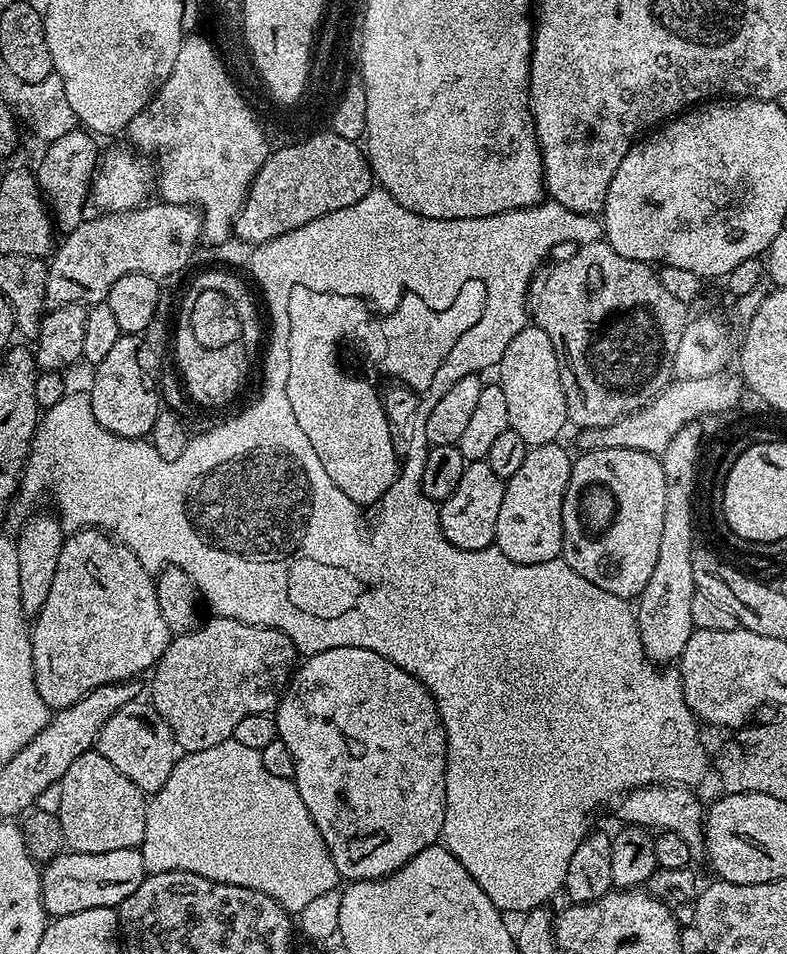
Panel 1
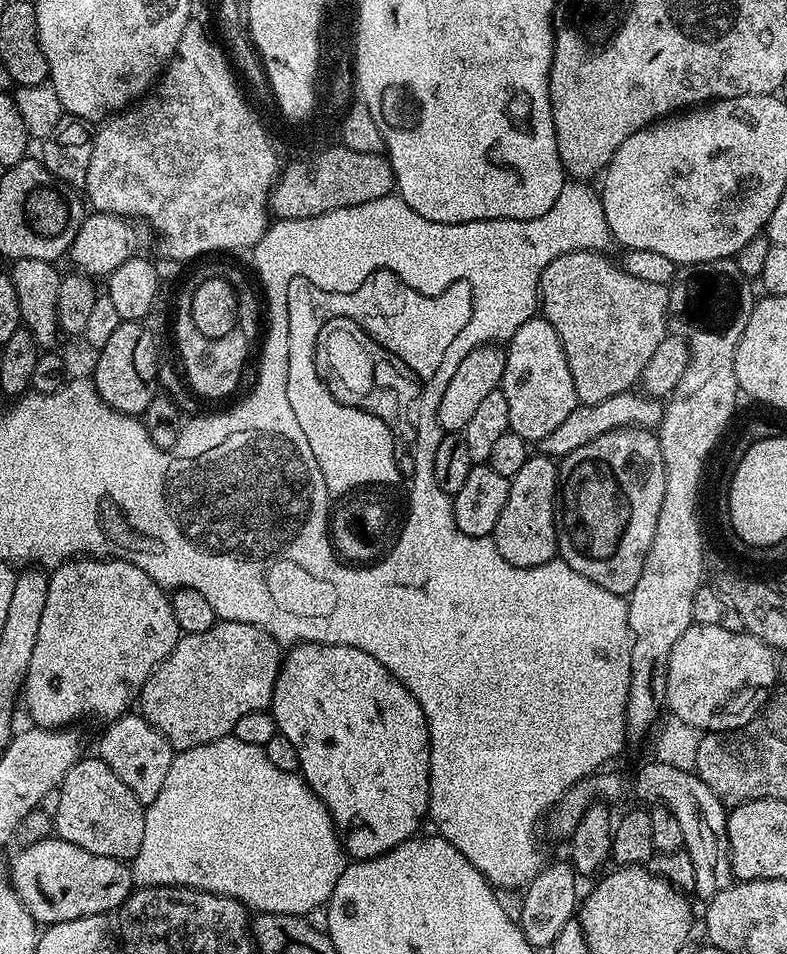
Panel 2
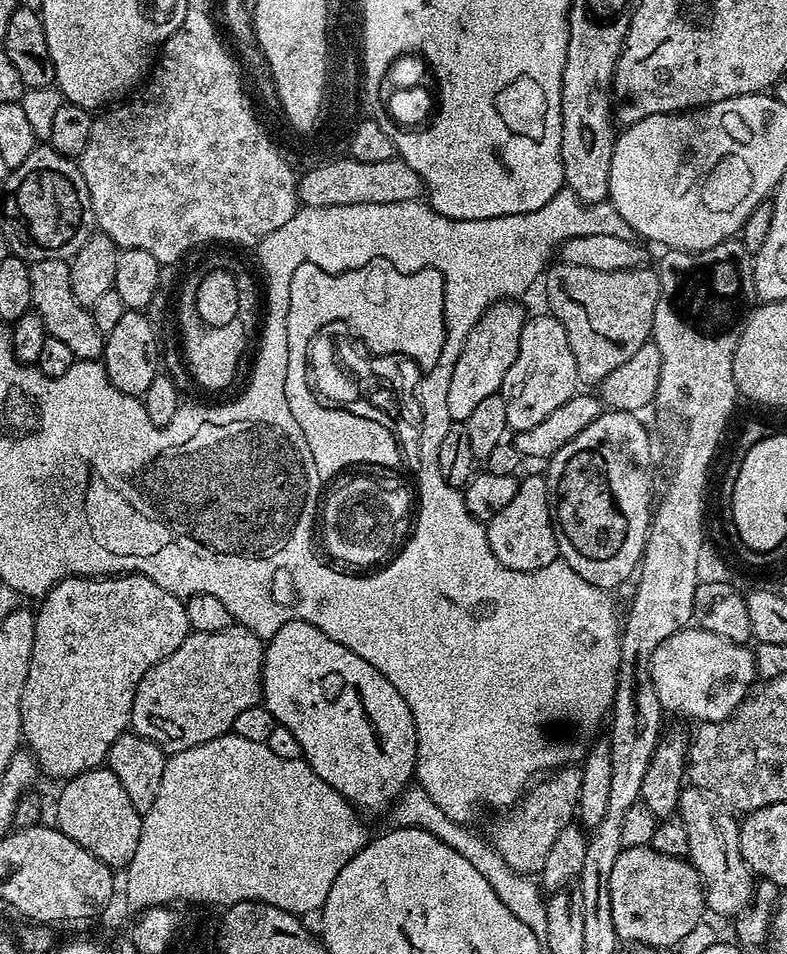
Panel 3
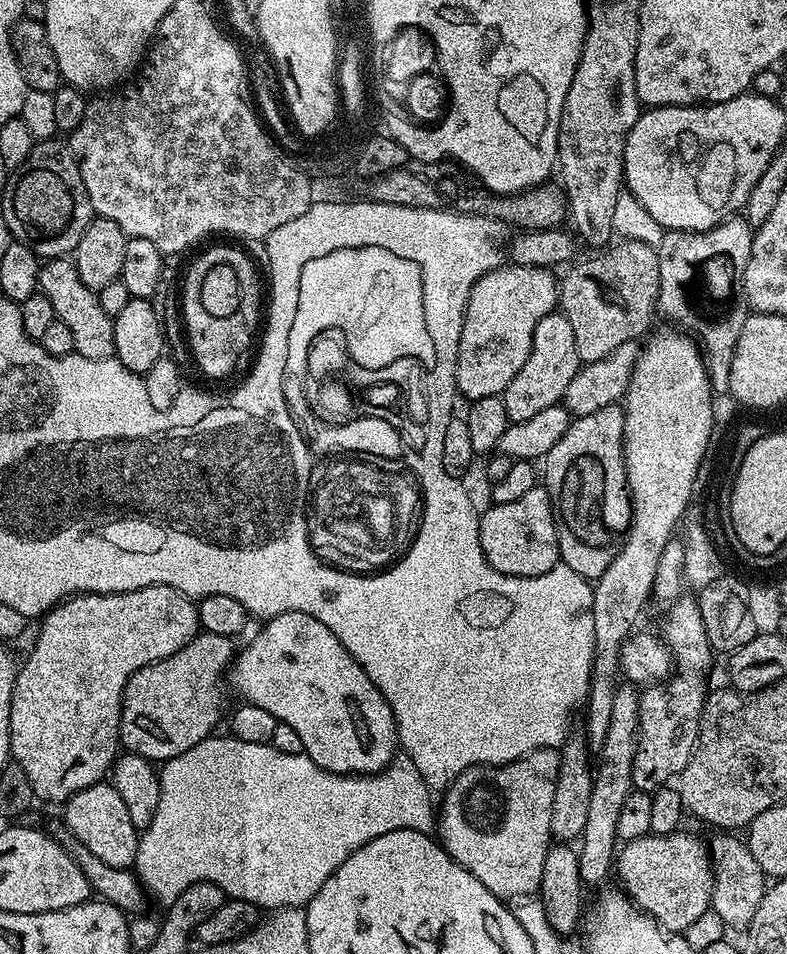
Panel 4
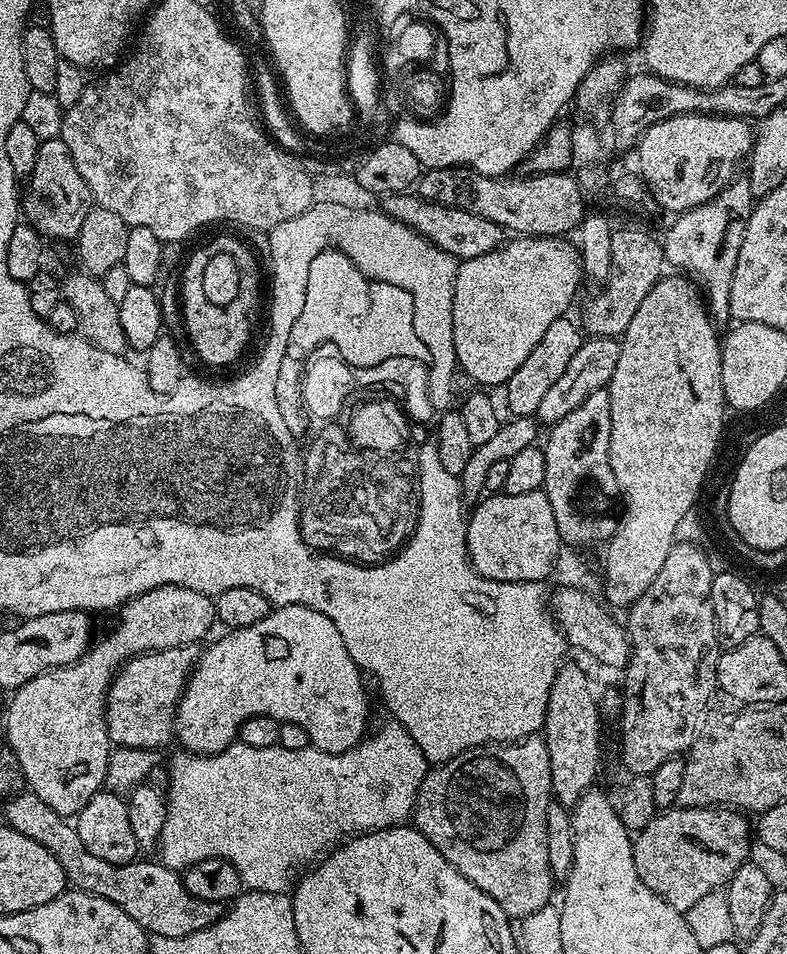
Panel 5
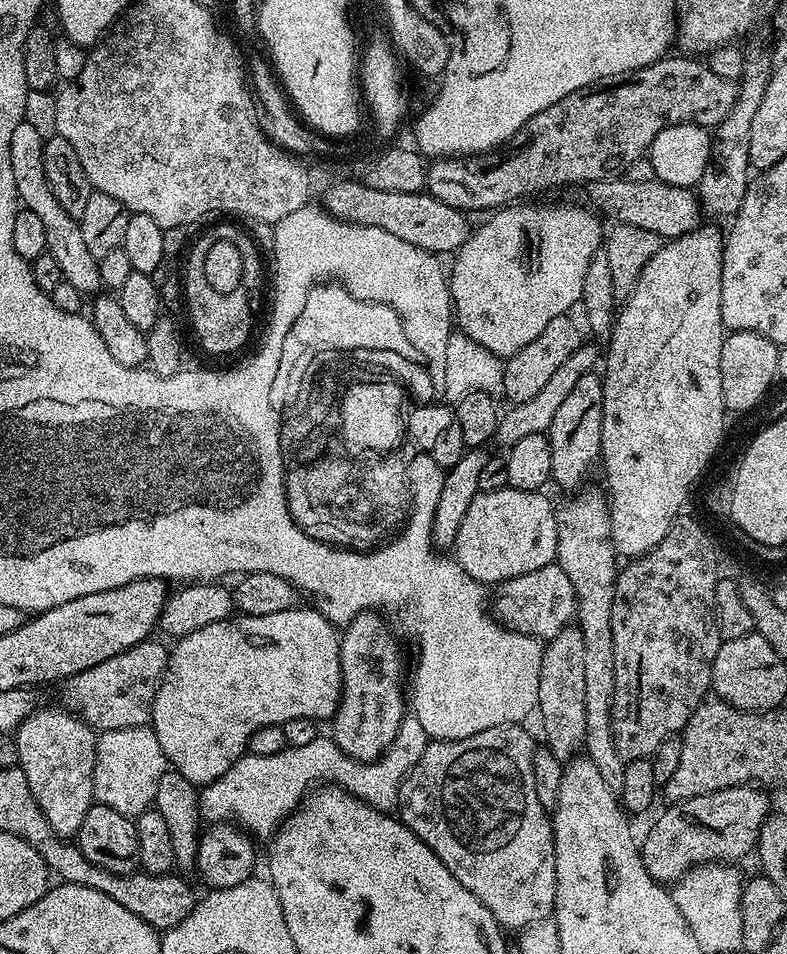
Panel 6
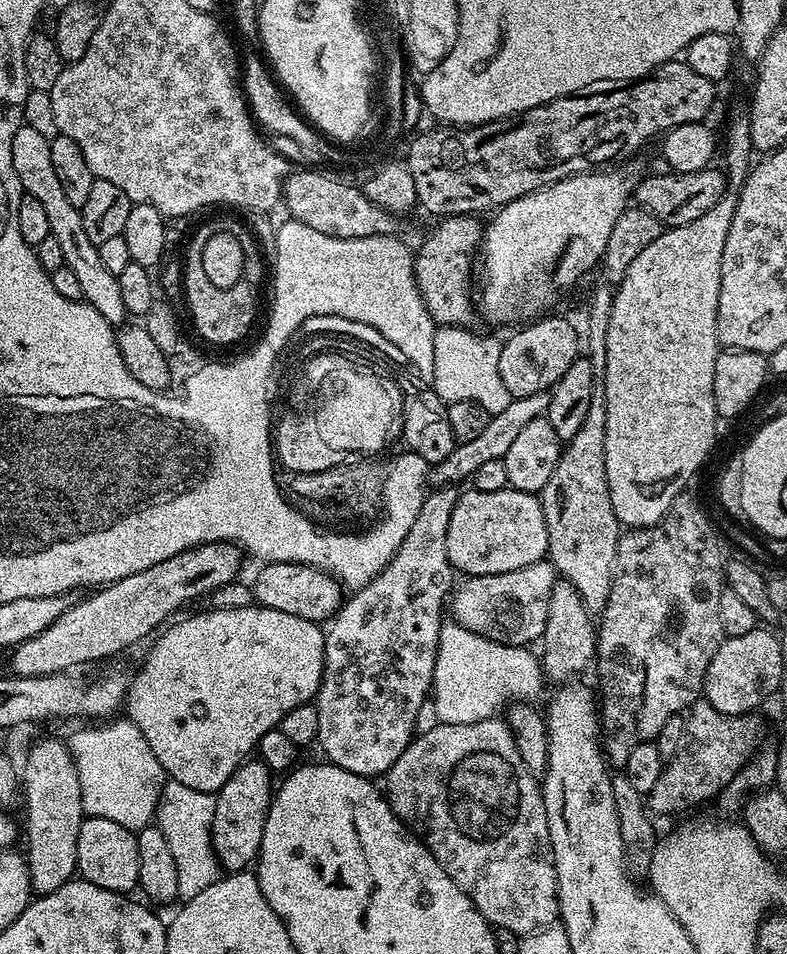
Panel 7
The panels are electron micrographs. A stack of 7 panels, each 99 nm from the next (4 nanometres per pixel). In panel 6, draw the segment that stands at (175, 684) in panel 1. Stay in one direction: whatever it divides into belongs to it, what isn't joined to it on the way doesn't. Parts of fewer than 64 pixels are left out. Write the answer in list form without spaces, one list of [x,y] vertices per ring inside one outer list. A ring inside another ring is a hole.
[[[149,638],[130,646],[130,650],[119,652],[114,658],[106,658],[106,662],[98,662],[98,666],[90,666],[90,670],[82,670],[78,674],[63,681],[60,696],[63,707],[75,712],[81,720],[91,726],[97,733],[114,730],[126,730],[127,727],[142,727],[152,719],[152,703],[156,697],[156,687],[168,668],[170,655],[169,645],[159,644],[156,638]]]

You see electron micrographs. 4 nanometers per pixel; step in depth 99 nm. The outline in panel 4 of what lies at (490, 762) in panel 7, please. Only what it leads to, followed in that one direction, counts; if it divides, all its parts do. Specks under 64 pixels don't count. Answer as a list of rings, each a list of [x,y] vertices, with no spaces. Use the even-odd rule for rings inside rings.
[[[539,748],[509,764],[489,766],[478,764],[467,768],[454,782],[443,789],[444,801],[438,804],[438,840],[444,849],[461,864],[486,890],[501,898],[528,898],[539,893],[542,866],[553,843],[550,830],[552,799],[556,793],[556,775],[560,770],[560,753]]]

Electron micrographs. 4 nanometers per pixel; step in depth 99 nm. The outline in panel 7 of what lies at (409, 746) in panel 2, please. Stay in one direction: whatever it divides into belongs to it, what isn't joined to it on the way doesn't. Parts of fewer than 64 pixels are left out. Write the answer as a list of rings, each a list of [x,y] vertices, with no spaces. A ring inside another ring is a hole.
[[[259,606],[243,608],[242,610],[222,610],[221,608],[209,607],[207,611],[196,612],[193,616],[186,617],[185,620],[178,621],[179,619],[177,619],[175,623],[168,626],[173,626],[173,628],[165,627],[155,637],[155,640],[157,639],[156,645],[149,650],[144,665],[137,670],[136,677],[134,675],[131,677],[128,685],[128,695],[126,697],[128,712],[126,712],[126,716],[142,732],[143,737],[146,738],[151,749],[154,750],[158,762],[161,763],[165,773],[171,779],[177,780],[185,786],[190,786],[193,790],[215,794],[228,781],[230,774],[234,774],[234,770],[253,755],[262,734],[266,734],[270,729],[277,727],[280,720],[286,718],[286,714],[290,714],[290,710],[294,710],[294,706],[302,706],[315,701],[324,673],[325,629],[315,620],[297,618],[295,614],[282,614],[282,610],[270,610]]]

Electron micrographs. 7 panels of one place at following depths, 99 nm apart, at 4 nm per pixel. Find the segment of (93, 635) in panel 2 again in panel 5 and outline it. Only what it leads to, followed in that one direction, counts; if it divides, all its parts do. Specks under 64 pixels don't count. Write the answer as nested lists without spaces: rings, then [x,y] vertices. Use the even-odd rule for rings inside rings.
[[[167,584],[166,586],[158,586],[154,590],[146,590],[146,594],[137,596],[135,599],[128,601],[119,609],[120,617],[116,620],[116,625],[105,634],[104,640],[100,640],[91,645],[88,651],[82,654],[82,658],[78,658],[74,662],[70,662],[61,668],[52,668],[49,672],[38,674],[34,678],[30,678],[30,682],[26,682],[21,688],[15,689],[11,693],[12,701],[8,704],[8,713],[4,716],[4,728],[8,731],[7,747],[14,750],[14,754],[18,754],[18,762],[22,765],[22,774],[24,775],[24,783],[27,791],[33,792],[38,798],[42,798],[42,802],[46,802],[46,806],[50,806],[50,810],[54,810],[60,816],[65,818],[74,818],[82,810],[82,806],[86,806],[86,802],[90,802],[90,798],[94,798],[96,792],[101,791],[105,787],[107,778],[108,760],[111,758],[114,745],[108,736],[108,727],[106,726],[106,718],[104,717],[104,707],[108,701],[108,688],[112,684],[112,678],[119,672],[120,667],[125,664],[131,656],[141,656],[143,652],[157,652],[158,650],[170,650],[171,648],[181,648],[187,644],[199,645],[200,639],[211,630],[212,624],[217,623],[216,606],[213,597],[202,594],[198,590],[190,590],[186,586],[174,586]]]

